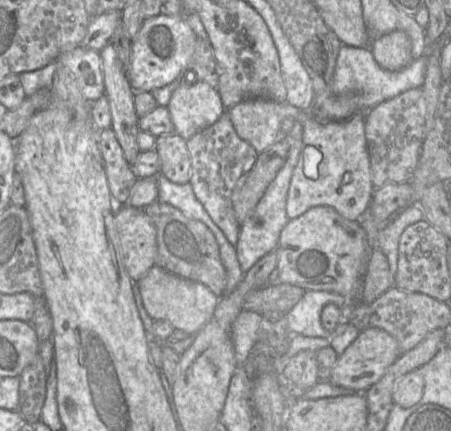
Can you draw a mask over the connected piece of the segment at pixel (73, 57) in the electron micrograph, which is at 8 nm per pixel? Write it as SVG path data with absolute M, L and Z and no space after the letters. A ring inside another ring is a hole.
M80 45L61 53L56 59L68 67L82 95L91 103L104 94L102 64L99 51Z

